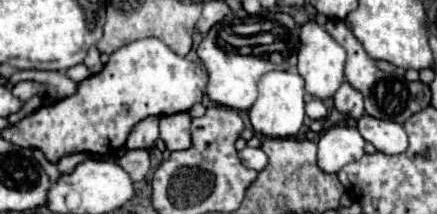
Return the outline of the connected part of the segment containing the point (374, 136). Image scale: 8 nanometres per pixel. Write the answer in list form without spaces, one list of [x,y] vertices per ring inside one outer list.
[[[364,114],[358,120],[358,130],[364,140],[376,146],[382,154],[402,154],[408,148],[408,136],[404,126],[390,120],[376,120]]]

